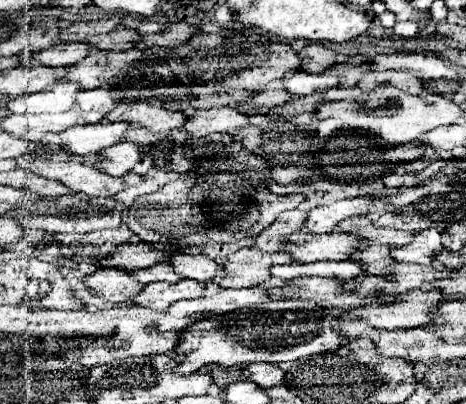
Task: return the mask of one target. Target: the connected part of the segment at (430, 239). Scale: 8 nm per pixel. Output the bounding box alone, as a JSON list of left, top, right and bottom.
[392,230,444,266]

